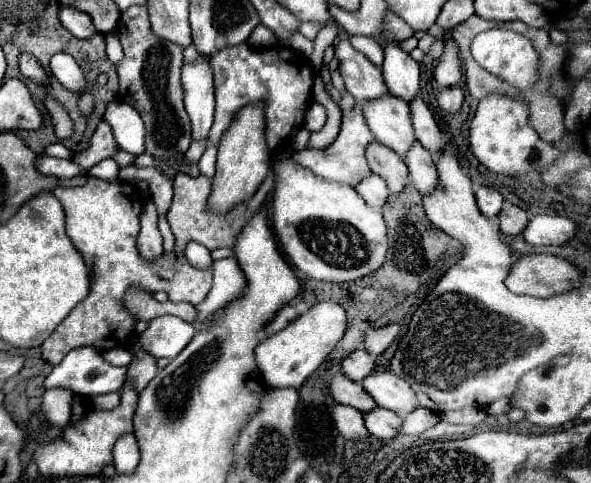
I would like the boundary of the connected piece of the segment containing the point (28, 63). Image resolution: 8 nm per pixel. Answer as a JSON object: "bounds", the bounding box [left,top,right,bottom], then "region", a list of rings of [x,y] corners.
{"bounds":[21,55,47,85],"region":[[[21,55],[21,73],[33,81],[37,81],[39,85],[47,85],[47,73],[43,71],[43,67],[29,55]]]}

